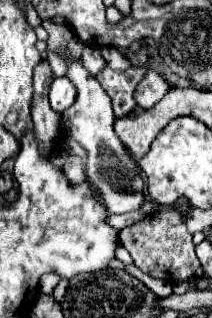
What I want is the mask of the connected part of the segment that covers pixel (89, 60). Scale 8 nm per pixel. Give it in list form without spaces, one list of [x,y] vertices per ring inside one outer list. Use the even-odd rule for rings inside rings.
[[[84,47],[84,53],[82,53],[80,61],[82,61],[84,67],[90,71],[90,75],[96,75],[102,67],[106,67],[106,61],[102,59],[100,51],[98,51],[98,49],[92,49],[92,47]]]

